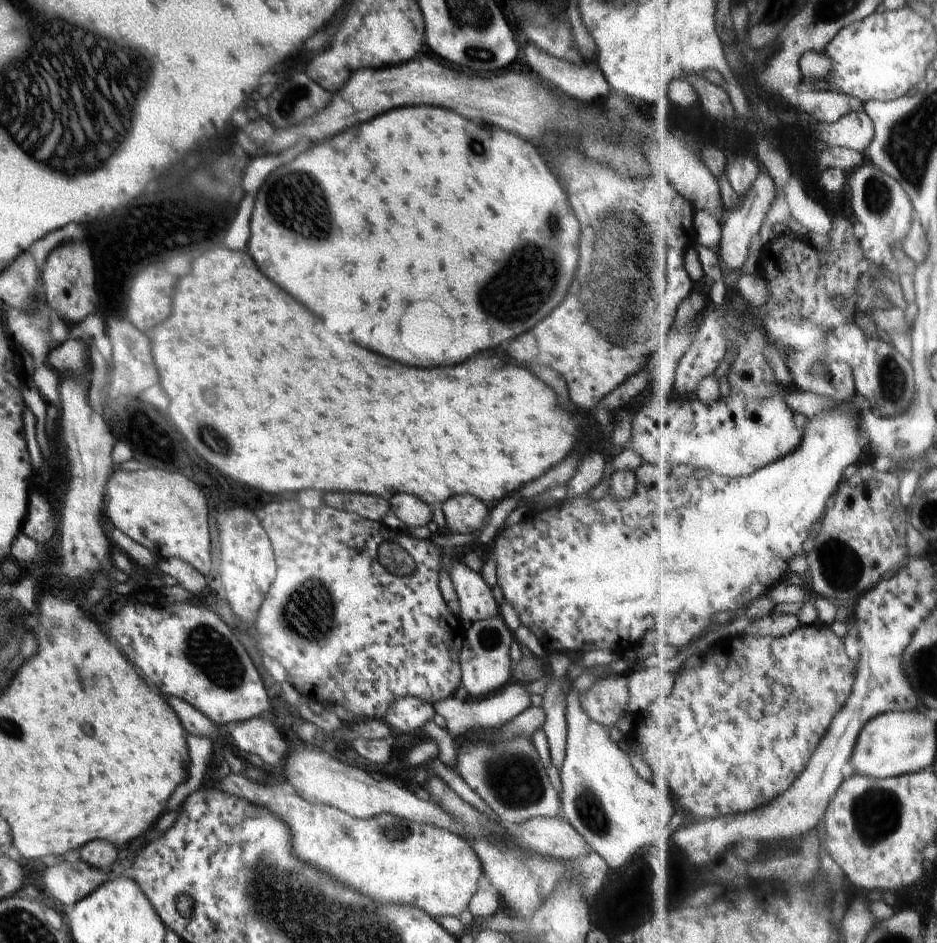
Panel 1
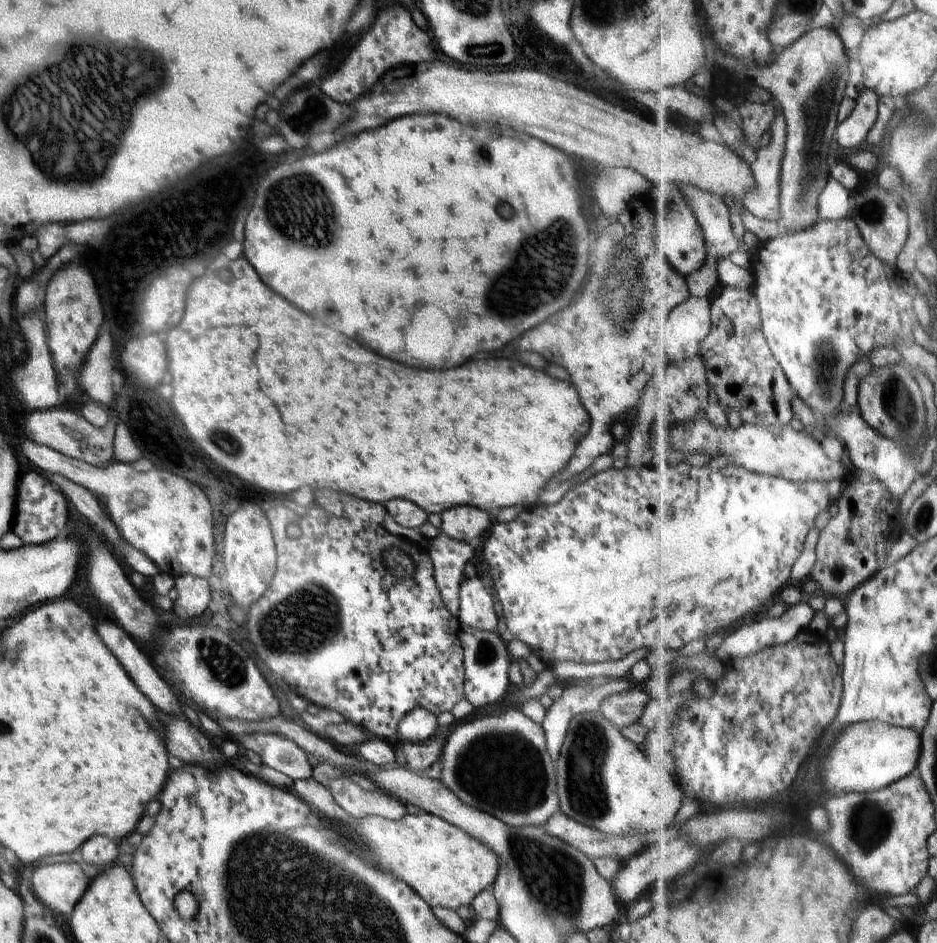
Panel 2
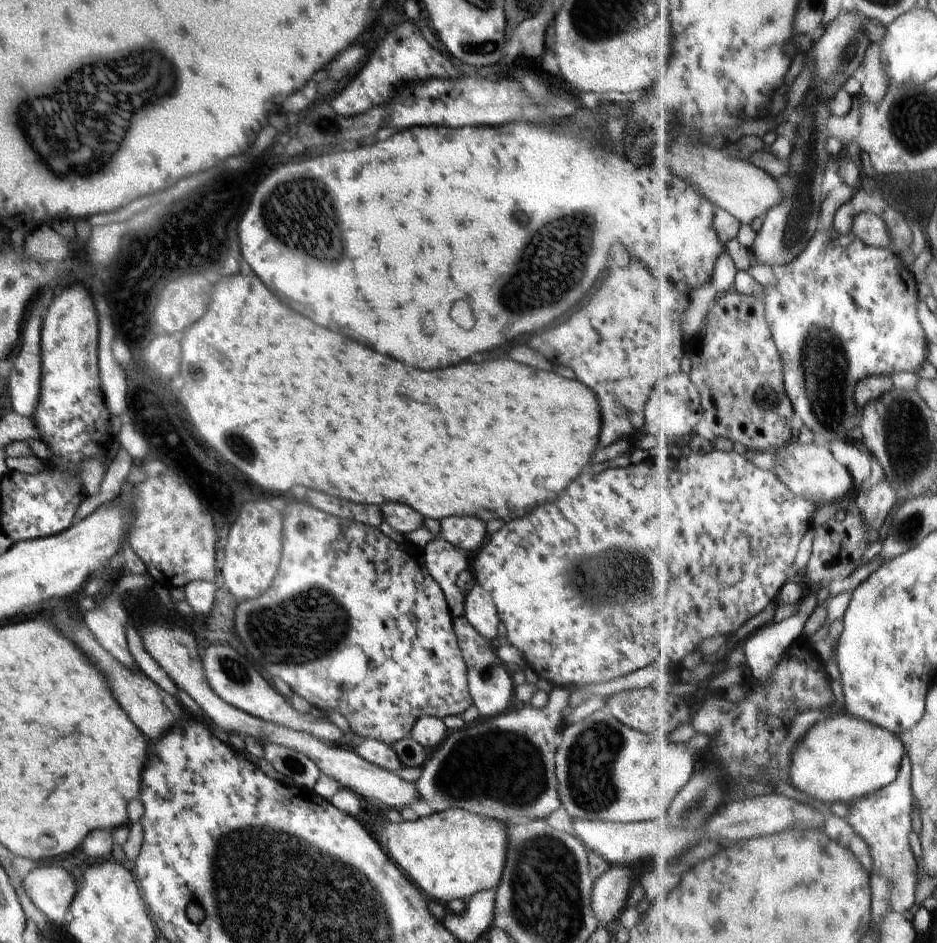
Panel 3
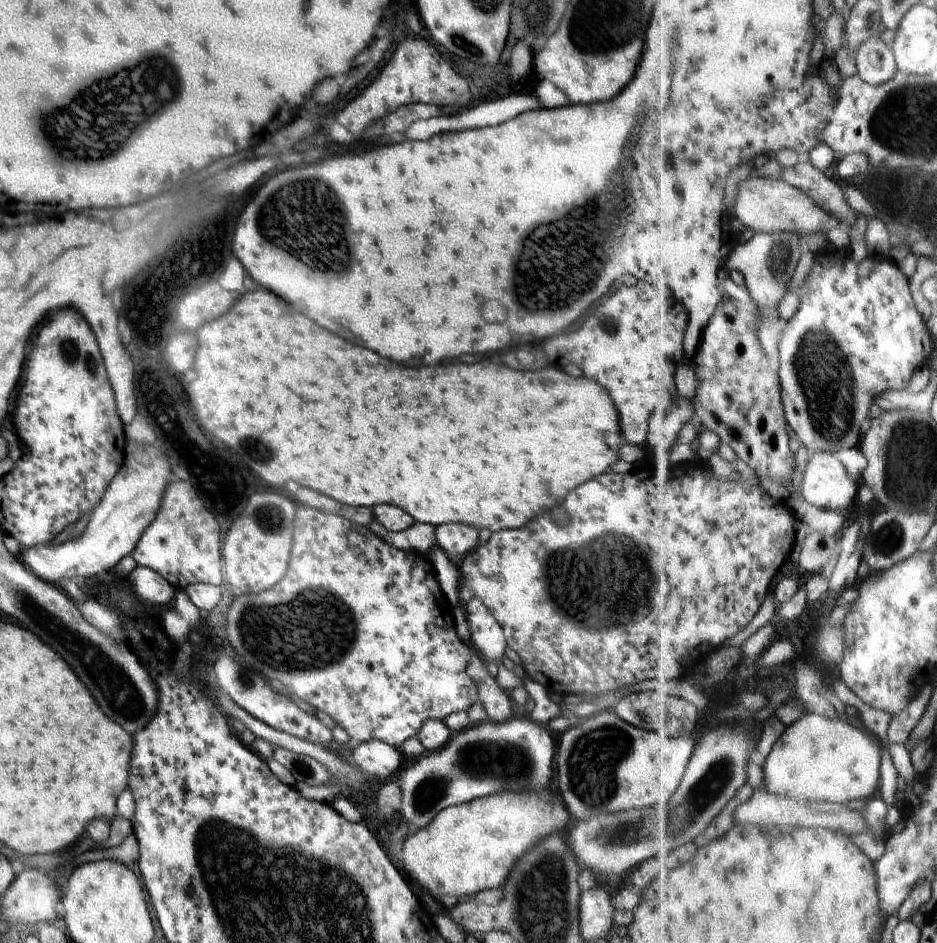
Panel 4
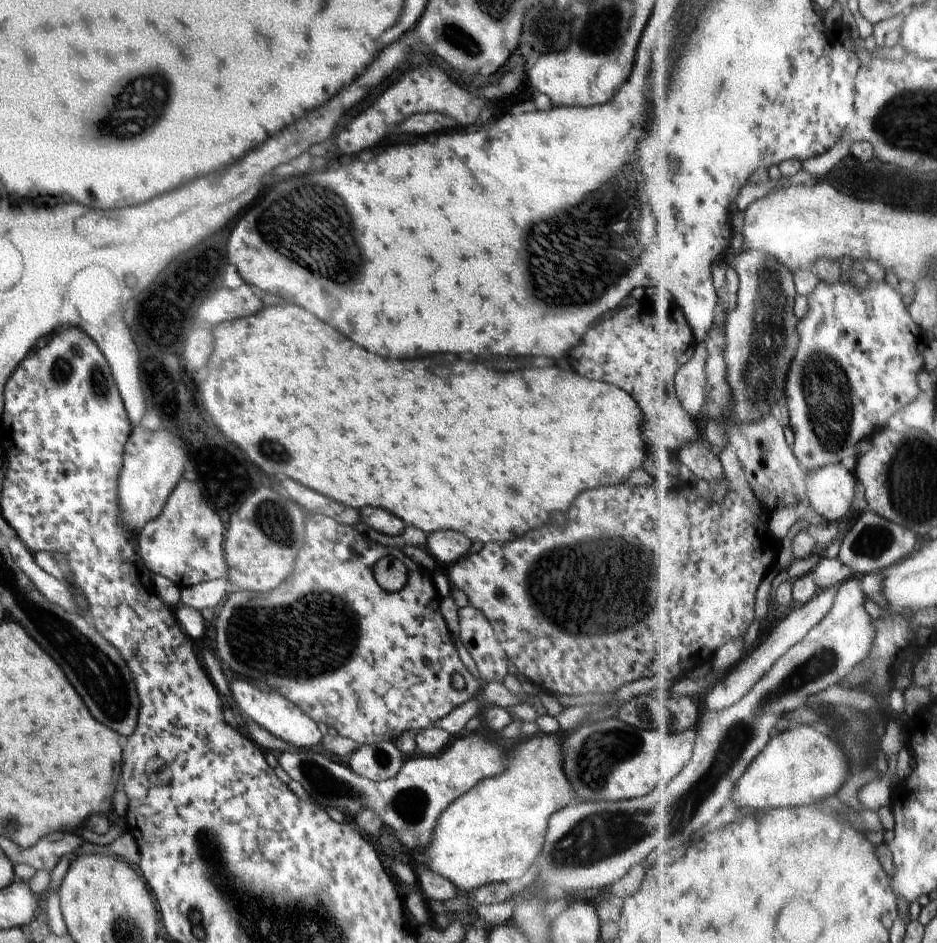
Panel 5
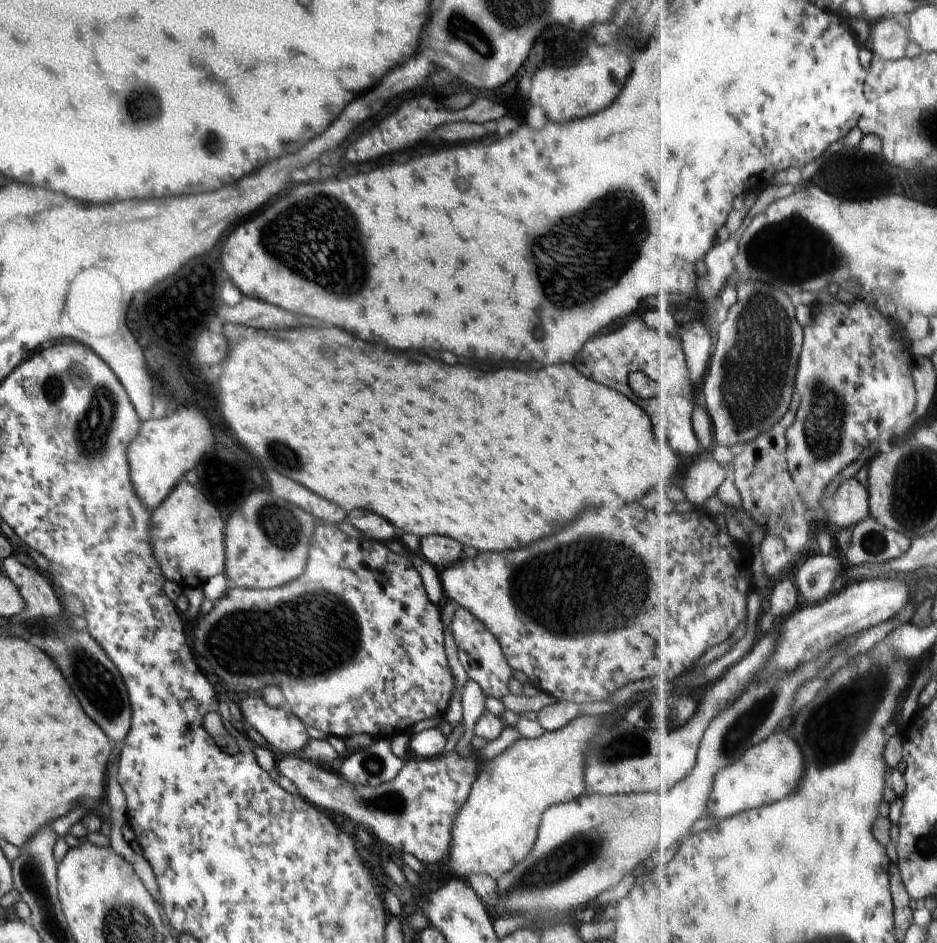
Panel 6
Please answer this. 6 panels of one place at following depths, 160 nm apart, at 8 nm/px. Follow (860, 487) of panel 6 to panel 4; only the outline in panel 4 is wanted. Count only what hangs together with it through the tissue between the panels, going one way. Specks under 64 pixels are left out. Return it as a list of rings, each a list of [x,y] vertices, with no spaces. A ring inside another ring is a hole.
[[[816,451],[810,455],[800,489],[804,498],[817,507],[846,513],[852,504],[857,504],[859,487],[836,453]]]

